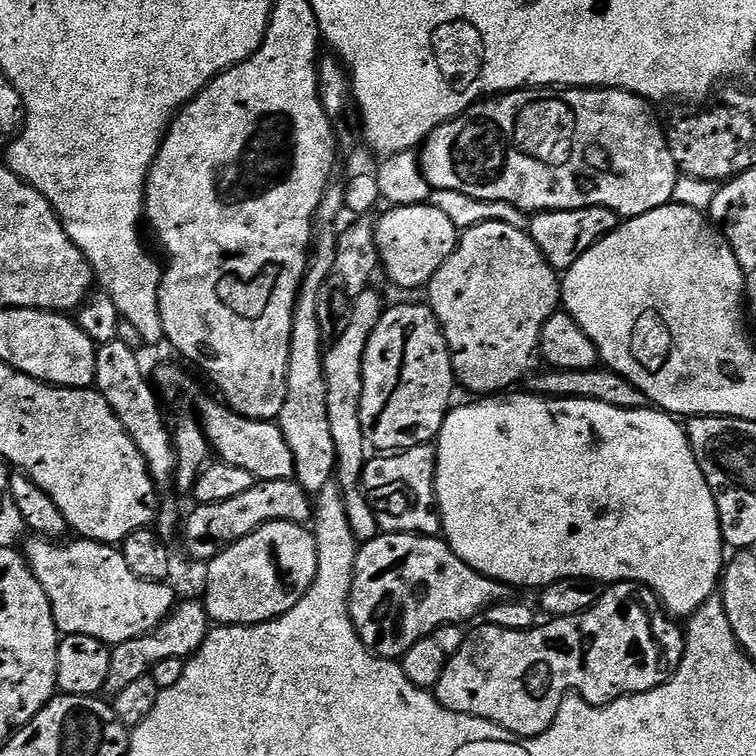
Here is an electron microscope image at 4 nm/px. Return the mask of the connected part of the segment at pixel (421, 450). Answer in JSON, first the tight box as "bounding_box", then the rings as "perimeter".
{"bounding_box":[362,444,442,535],"perimeter":[[[432,444],[406,448],[402,452],[373,455],[364,466],[362,491],[368,497],[368,505],[372,507],[372,513],[385,533],[441,535],[442,525],[436,506],[436,450]]]}

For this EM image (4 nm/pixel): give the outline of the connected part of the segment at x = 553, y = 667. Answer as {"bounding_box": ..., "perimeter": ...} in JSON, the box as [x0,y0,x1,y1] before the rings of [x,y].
{"bounding_box":[434,582,685,738],"perimeter":[[[621,582],[605,587],[601,591],[600,596],[596,600],[596,605],[587,608],[582,614],[574,614],[567,616],[561,620],[552,618],[547,622],[541,623],[539,626],[533,626],[526,632],[518,630],[502,630],[498,626],[484,622],[481,628],[476,628],[473,632],[469,631],[464,638],[462,650],[458,650],[458,654],[448,657],[448,665],[442,674],[442,678],[436,683],[434,695],[436,700],[442,706],[446,706],[446,710],[454,710],[458,714],[466,714],[467,716],[477,716],[483,720],[489,720],[491,724],[502,726],[508,732],[512,732],[517,738],[531,738],[540,736],[554,722],[554,718],[558,714],[560,704],[565,696],[575,693],[581,696],[588,704],[597,706],[602,704],[612,704],[616,700],[621,700],[623,696],[633,696],[639,692],[649,692],[658,686],[662,686],[676,672],[676,667],[682,662],[684,657],[684,641],[685,633],[682,631],[675,619],[664,611],[660,599],[651,590],[643,584],[633,584],[631,582]]]}

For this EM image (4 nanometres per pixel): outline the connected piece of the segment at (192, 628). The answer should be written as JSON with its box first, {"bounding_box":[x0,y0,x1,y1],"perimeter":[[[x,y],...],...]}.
{"bounding_box":[104,599,210,698],"perimeter":[[[199,599],[177,603],[164,623],[144,636],[134,638],[130,642],[115,645],[110,651],[110,671],[106,673],[104,692],[115,698],[126,686],[130,686],[137,678],[149,675],[162,658],[178,658],[187,661],[188,657],[200,649],[202,642],[208,637],[210,621],[208,611]]]}

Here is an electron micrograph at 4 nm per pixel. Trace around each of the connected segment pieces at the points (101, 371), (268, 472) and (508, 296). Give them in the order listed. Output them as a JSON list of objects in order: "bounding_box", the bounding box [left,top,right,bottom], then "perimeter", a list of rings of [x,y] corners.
[{"bounding_box":[94,338,176,490],"perimeter":[[[124,338],[111,340],[97,347],[94,387],[102,394],[102,398],[106,398],[106,402],[122,422],[126,434],[130,434],[134,446],[138,446],[157,489],[164,490],[168,487],[171,489],[176,479],[174,436],[170,431],[170,424],[168,428],[163,414],[160,413],[160,404],[156,401],[158,392],[149,373],[148,376],[144,373],[135,350],[124,341]]]},{"bounding_box":[199,400,295,482],"perimeter":[[[204,400],[200,404],[199,423],[202,425],[211,451],[216,452],[223,463],[250,470],[257,482],[261,480],[291,480],[295,474],[294,458],[287,445],[279,423],[266,420],[251,420],[249,416],[239,416],[227,403]]]},{"bounding_box":[426,222,562,394],"perimeter":[[[486,222],[473,228],[463,229],[460,242],[456,245],[454,254],[450,254],[450,258],[446,258],[446,262],[438,270],[438,274],[434,274],[434,278],[426,286],[427,292],[427,303],[430,305],[432,313],[436,315],[436,321],[440,323],[440,329],[444,331],[444,337],[452,355],[452,370],[456,373],[459,387],[461,389],[469,388],[472,392],[480,392],[476,394],[503,393],[500,392],[503,388],[508,388],[511,384],[518,383],[524,375],[527,377],[537,367],[535,364],[536,360],[538,364],[538,357],[540,356],[542,326],[546,326],[546,322],[558,311],[562,304],[561,277],[548,265],[546,258],[538,250],[538,246],[532,241],[531,236],[528,235],[525,229],[506,226],[502,222]]]}]

